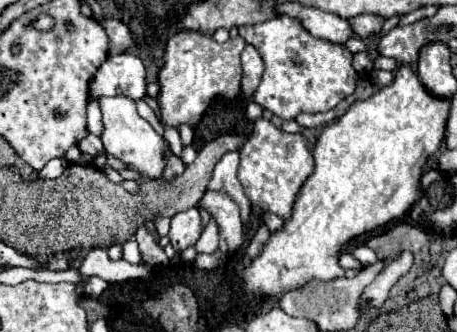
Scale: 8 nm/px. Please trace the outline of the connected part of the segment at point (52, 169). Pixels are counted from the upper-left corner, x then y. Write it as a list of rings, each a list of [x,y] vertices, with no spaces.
[[[53,159],[53,161],[49,161],[41,171],[39,171],[39,177],[41,179],[55,179],[55,177],[59,177],[61,173],[63,173],[63,169],[67,167],[69,163],[65,161],[65,159]]]

